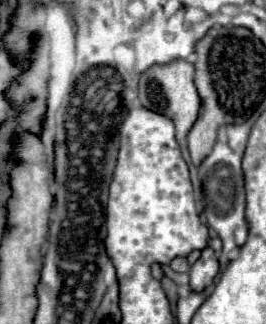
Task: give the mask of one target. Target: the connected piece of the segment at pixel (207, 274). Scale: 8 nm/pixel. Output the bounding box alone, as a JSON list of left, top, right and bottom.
[189,247,219,291]

